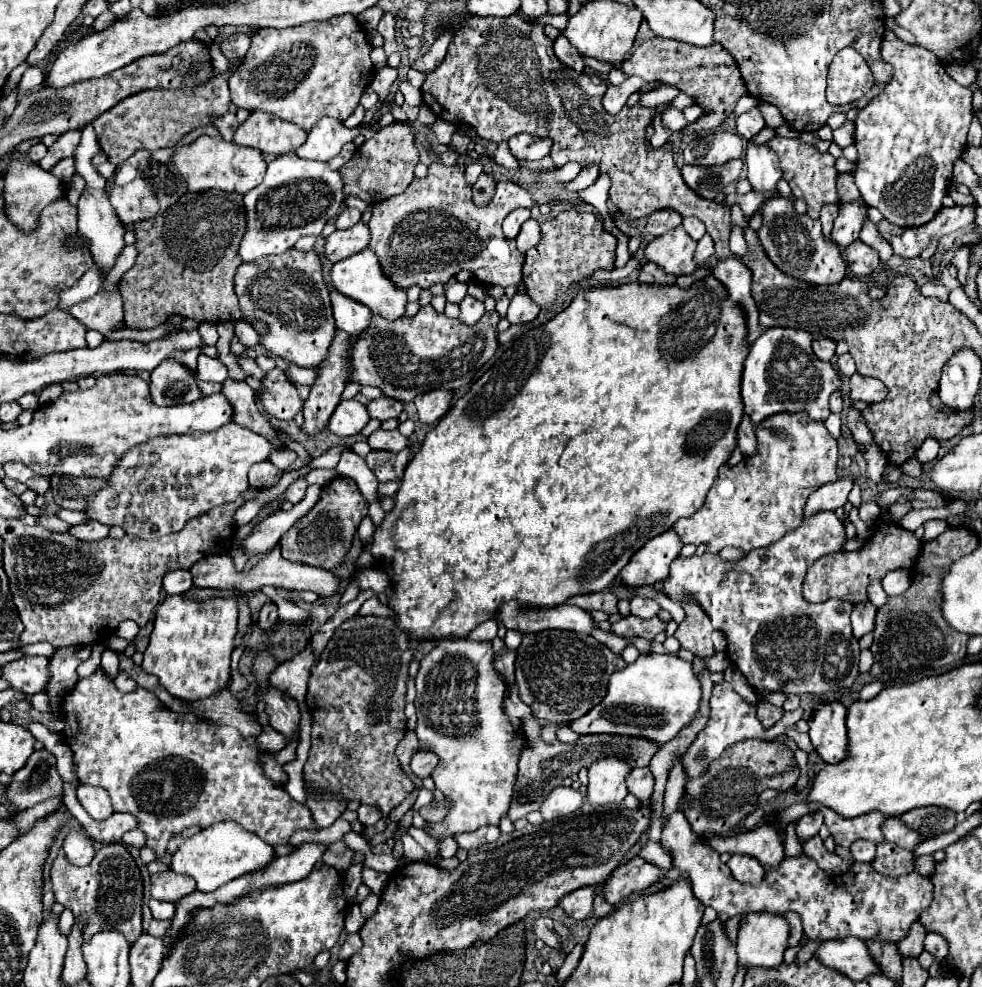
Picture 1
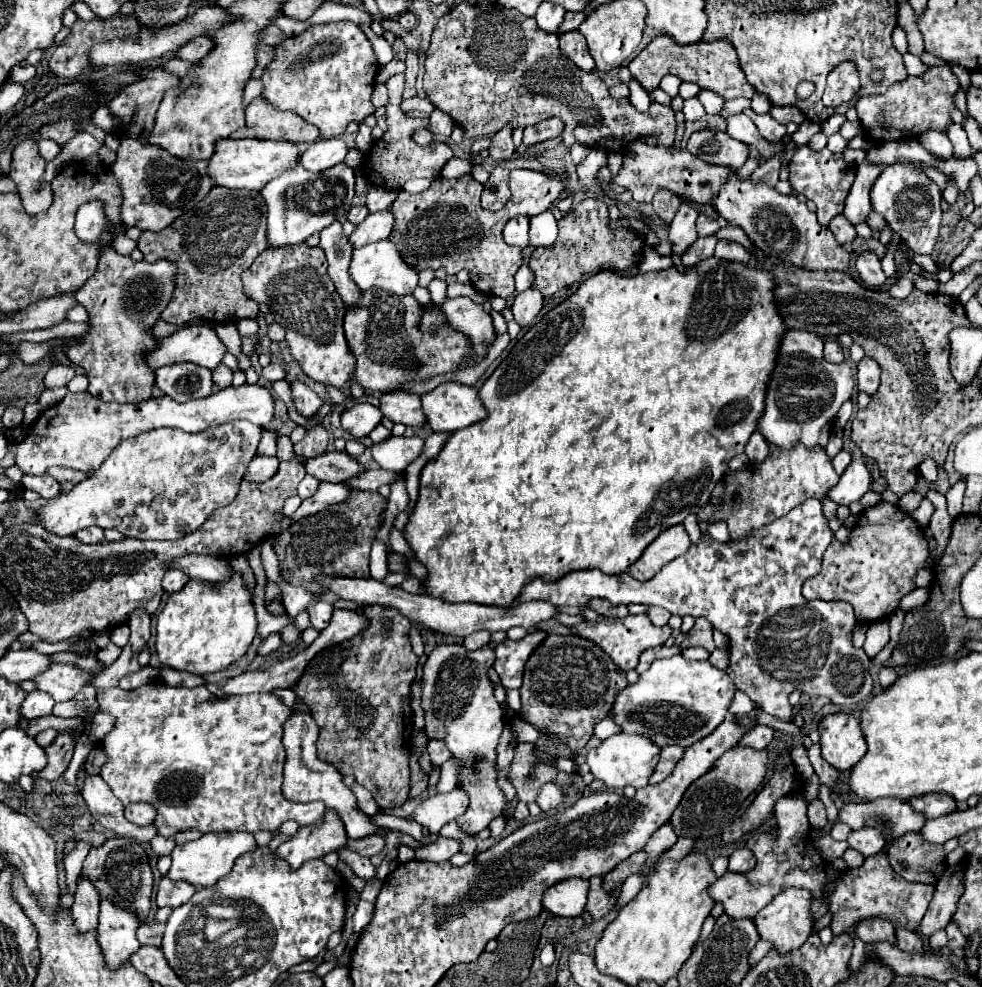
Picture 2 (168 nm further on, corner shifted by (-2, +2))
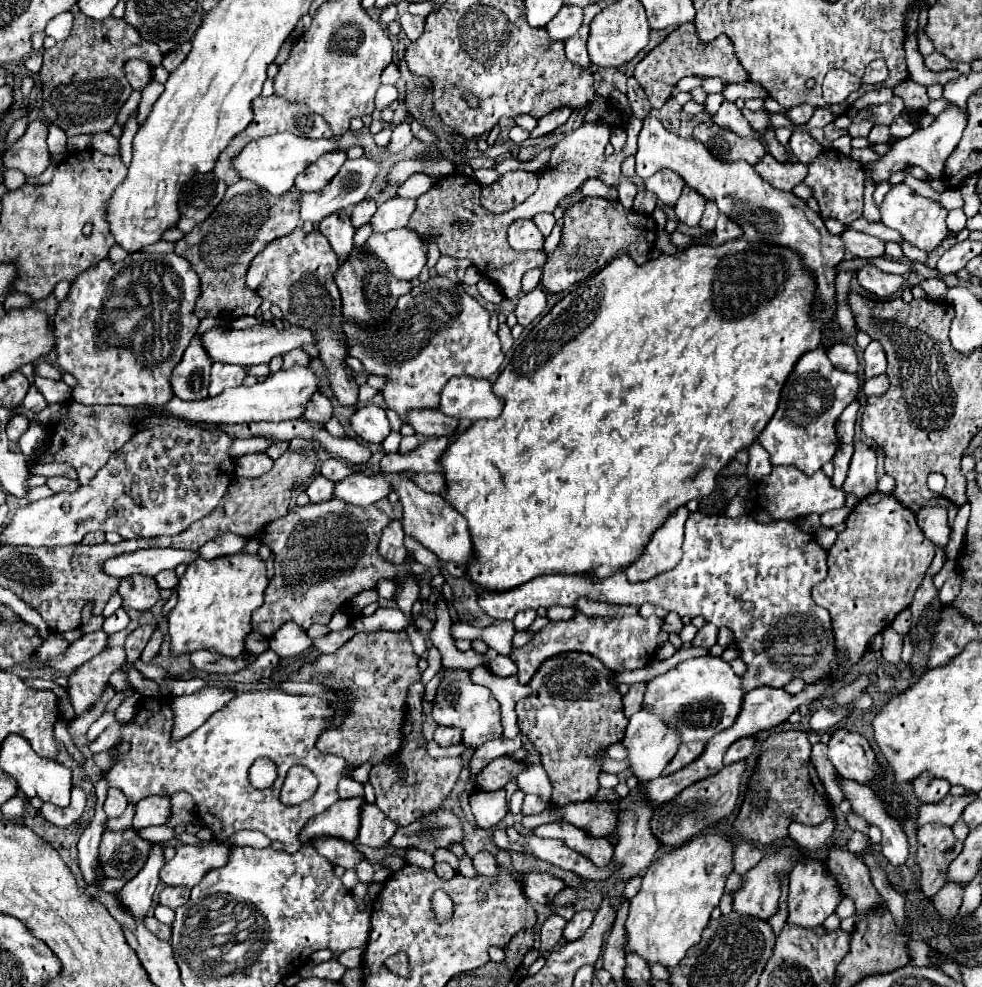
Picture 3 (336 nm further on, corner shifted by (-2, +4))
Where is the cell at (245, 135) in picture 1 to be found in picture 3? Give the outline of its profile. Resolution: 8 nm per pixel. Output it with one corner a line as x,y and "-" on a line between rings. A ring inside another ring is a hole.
277,95
257,97
257,99
253,101
253,113
255,113
255,117
253,117
253,121
247,125
247,129
241,131
239,135
235,135
235,137
231,139
231,143
227,145
227,149
219,155
219,159
217,159
217,163
215,163
213,173
215,173
219,179
223,179
227,185
239,181
239,175
231,169
231,159
233,159
233,155
237,155
237,151
241,151
241,147
245,147
245,143
249,143
249,141
253,141
253,139
259,139
259,137
265,137
265,135
273,135
273,133
281,133
281,131
289,131
289,133
293,133
293,135
297,135
297,137
311,137
311,139
319,139
319,137
329,139
329,137
333,137
331,127
329,127
319,115
313,115
307,107
301,107
301,105
297,105
297,103
289,103
289,101
285,101
285,99
277,97

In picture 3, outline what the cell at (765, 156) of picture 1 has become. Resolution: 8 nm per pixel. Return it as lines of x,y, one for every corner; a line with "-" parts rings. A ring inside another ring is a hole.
721,103
717,115
713,117
713,121
733,133
737,133
739,137
753,137
753,139
761,139
761,133
757,129
751,127
751,123
743,117
743,113
735,107
735,103

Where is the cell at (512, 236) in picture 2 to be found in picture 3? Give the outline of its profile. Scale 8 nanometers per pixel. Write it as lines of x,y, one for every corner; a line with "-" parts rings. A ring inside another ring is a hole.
517,219
509,227
509,245
517,251
543,249
543,235
531,219

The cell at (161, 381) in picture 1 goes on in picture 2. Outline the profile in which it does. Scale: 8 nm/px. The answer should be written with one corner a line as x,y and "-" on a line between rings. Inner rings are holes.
165,365
157,371
155,387
167,397
185,403
189,399
207,397
213,393
211,371
199,365

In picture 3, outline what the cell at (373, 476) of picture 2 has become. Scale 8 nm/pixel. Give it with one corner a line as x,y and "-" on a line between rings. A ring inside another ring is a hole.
415,473
411,481
413,481
419,489
423,489
423,491
443,493
443,489
445,489
443,475
439,475
439,473

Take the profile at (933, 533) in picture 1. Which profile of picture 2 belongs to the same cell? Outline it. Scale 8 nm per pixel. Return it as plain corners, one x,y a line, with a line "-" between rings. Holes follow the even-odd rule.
961,479
955,484
955,488
950,488
945,495
947,500
947,511
953,518
962,514
962,502
965,489
966,482
964,479

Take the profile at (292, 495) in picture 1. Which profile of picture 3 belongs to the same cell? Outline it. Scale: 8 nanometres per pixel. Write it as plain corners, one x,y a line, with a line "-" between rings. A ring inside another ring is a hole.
315,475
313,481
309,483
309,487
305,489
305,493
309,495
311,503
321,503
321,501
329,501
333,497
333,481
325,479
323,475

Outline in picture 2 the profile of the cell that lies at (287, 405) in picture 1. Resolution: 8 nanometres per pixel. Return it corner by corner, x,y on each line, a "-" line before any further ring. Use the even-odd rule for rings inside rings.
291,383
291,391
293,391
293,399
295,399
295,405
297,405
297,411
303,415
303,417
311,417
311,415
317,415
319,409
323,407
323,401
319,399
319,395
309,389
305,383

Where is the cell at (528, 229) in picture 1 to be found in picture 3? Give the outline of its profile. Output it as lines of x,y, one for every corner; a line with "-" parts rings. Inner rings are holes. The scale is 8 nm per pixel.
539,213
539,215
533,217
533,221
535,221
535,225
539,227
539,231
541,231
543,235
549,235
551,229
555,227
555,217
553,217
551,213

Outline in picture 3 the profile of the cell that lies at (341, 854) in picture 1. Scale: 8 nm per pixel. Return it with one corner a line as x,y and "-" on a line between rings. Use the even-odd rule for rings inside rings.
437,811
413,821
407,827
399,827
385,847
419,847
433,853
437,847
447,847
451,841
463,841
459,819
449,811

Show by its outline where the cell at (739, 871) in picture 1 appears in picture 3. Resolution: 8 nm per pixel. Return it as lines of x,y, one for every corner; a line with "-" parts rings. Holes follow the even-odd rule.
739,843
733,849
733,871
743,875
755,867
763,857
763,851
755,843

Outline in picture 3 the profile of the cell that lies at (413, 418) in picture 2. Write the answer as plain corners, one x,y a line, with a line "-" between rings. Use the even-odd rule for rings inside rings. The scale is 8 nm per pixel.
411,409
405,415
407,423
415,429
415,433
425,437
443,437
451,435
457,427
457,419
449,419
447,415
441,415
437,409

